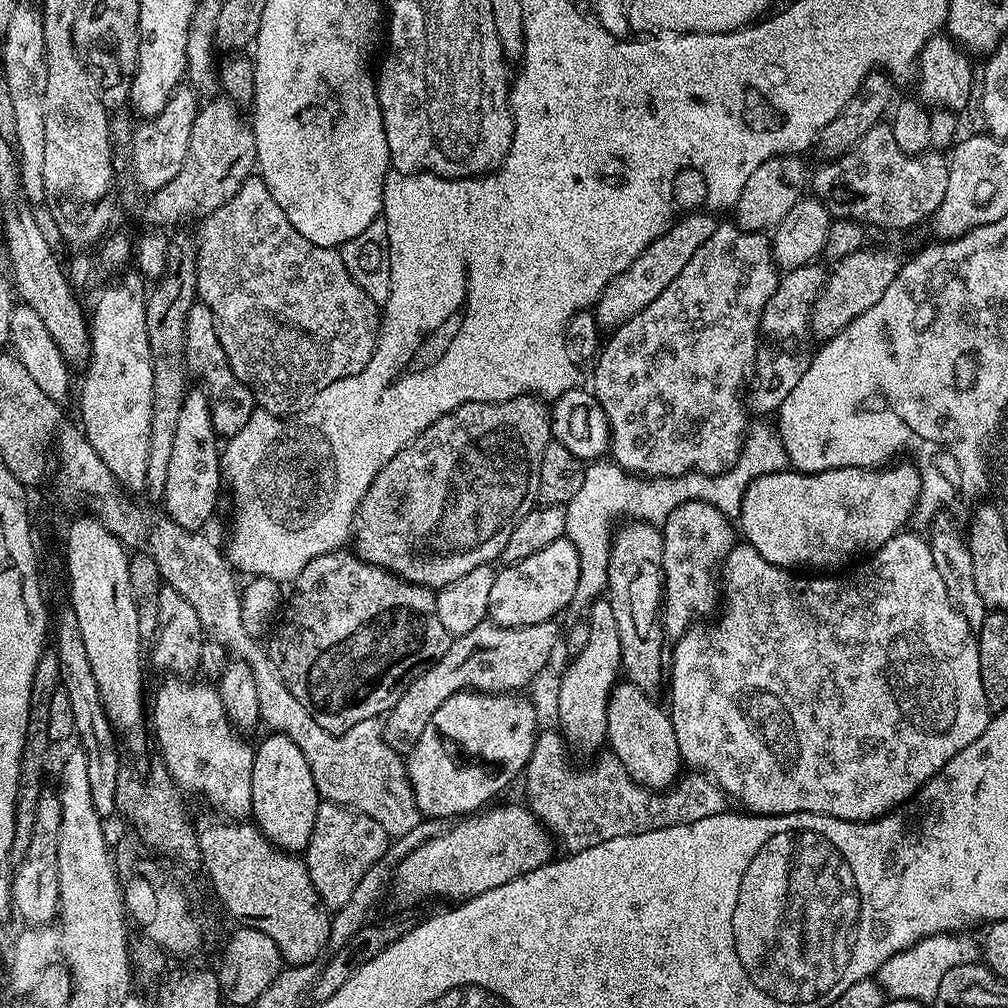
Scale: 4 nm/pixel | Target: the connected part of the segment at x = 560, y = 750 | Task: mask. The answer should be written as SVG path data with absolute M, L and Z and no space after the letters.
M541 731L536 737L528 766L522 773L524 788L528 791L527 807L531 808L541 824L547 826L564 843L564 852L571 854L581 852L590 846L598 846L602 842L610 842L610 838L626 838L634 834L646 834L650 830L666 830L670 826L686 826L698 822L702 818L710 818L714 814L722 814L729 807L729 797L725 796L711 776L692 770L681 775L675 785L667 790L643 788L618 762L611 751L604 750L595 757L589 768L572 768L568 761L565 741L561 733Z

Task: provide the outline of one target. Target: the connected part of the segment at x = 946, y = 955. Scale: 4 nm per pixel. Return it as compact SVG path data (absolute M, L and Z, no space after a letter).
M941 934L918 940L914 946L894 954L882 962L877 970L875 981L881 986L885 997L893 1000L916 1000L921 1006L931 1005L942 983L942 974L954 970L954 966L978 964L982 960L982 944L979 939L971 940L968 934Z

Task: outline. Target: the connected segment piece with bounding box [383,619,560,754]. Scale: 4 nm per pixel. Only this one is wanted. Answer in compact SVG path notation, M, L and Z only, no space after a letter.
M551 619L525 628L503 628L501 624L485 622L474 626L470 634L455 637L446 654L430 665L387 712L383 721L384 741L395 752L411 753L412 747L422 738L422 730L426 730L426 722L434 718L434 710L438 710L446 698L469 690L493 694L524 690L520 688L526 687L547 666L560 640L560 628L556 623Z

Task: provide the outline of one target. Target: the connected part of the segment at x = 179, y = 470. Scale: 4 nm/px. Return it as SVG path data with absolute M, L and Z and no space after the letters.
M193 387L184 396L162 501L163 511L168 517L190 532L205 527L203 524L216 512L220 488L222 492L222 448L218 443L216 427L212 424L209 393L203 387L200 388Z

